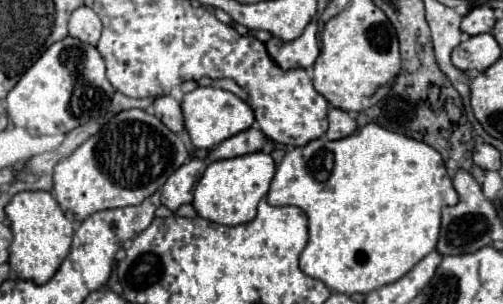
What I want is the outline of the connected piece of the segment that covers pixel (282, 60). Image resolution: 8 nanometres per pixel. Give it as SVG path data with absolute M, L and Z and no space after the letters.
M311 21L303 35L291 43L283 43L277 37L271 37L267 43L267 53L281 69L309 69L313 67L319 55L319 39L317 39L317 23Z

